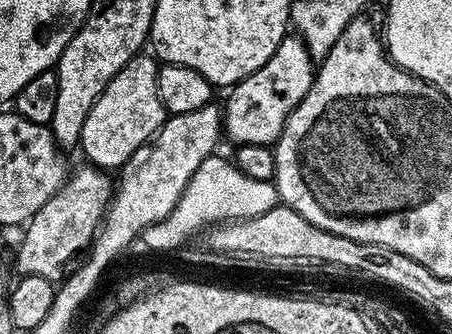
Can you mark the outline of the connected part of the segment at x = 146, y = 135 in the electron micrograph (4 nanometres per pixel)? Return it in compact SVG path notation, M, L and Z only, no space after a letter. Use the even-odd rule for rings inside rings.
M140 54L134 56L122 70L115 75L113 82L105 86L105 90L97 98L97 102L89 110L89 118L85 118L85 126L81 130L81 152L88 156L90 163L100 170L122 169L123 165L131 159L131 155L138 148L144 147L154 137L155 133L163 127L163 121L167 119L169 113L163 107L163 102L159 97L157 80L159 78L160 65L156 57L151 54Z

